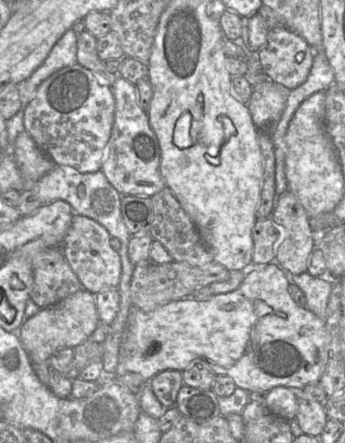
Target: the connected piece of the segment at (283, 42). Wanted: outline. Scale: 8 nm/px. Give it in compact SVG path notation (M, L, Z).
M286 27L270 29L259 60L269 80L289 91L307 79L314 60L314 50L299 35Z

